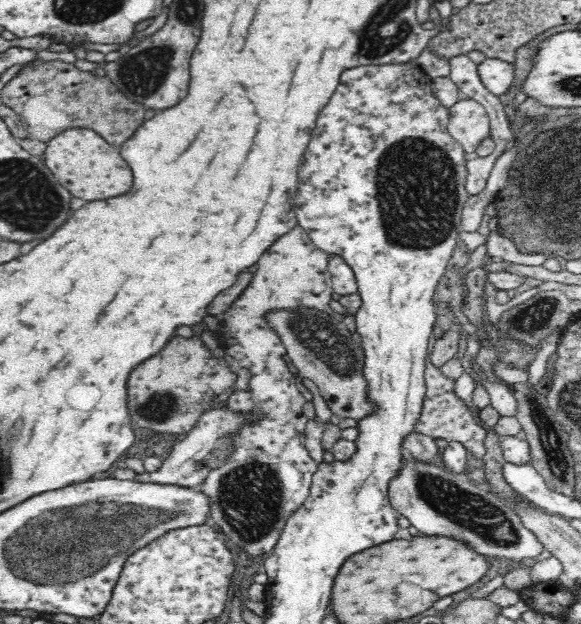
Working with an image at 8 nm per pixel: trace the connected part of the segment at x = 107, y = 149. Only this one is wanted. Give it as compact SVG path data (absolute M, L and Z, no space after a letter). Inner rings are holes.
M73 128L52 137L46 143L43 153L45 165L55 171L61 183L71 191L71 195L85 201L109 199L131 189L131 169L121 159L119 148L110 144L103 136L89 128Z

